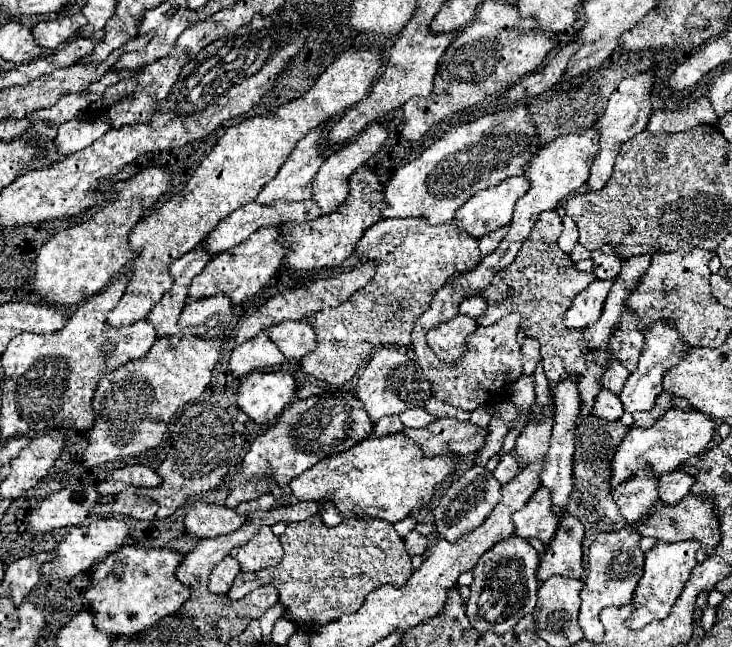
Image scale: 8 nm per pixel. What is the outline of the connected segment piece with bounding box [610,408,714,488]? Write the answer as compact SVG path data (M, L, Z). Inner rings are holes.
M670 408L652 428L636 428L628 430L628 436L618 446L614 462L612 462L612 480L610 486L616 488L620 482L630 478L636 470L652 466L656 474L672 472L688 458L700 454L714 436L714 420L708 414L700 414L700 410L680 410Z

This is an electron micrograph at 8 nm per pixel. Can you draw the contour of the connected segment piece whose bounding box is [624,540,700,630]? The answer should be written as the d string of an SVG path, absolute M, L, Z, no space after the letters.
M684 540L676 544L666 544L658 542L652 550L646 552L646 566L644 566L644 576L640 578L640 586L636 586L636 594L632 598L634 602L634 612L630 614L628 622L624 622L632 630L640 630L652 620L662 620L670 614L676 598L682 594L686 580L692 574L692 568L696 566L696 552L700 548L700 542L696 540Z

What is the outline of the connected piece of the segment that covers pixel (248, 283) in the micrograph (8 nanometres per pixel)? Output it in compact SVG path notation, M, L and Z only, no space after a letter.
M268 226L260 228L252 234L252 238L244 240L240 246L234 246L232 250L226 250L222 254L216 254L212 262L198 274L188 290L188 300L206 298L206 294L218 294L224 292L230 296L234 304L240 304L254 296L282 266L282 260L286 256L286 248L280 244L280 228Z

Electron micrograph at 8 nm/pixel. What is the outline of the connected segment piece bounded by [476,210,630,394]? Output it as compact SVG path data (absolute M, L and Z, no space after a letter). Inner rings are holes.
M548 210L540 214L528 240L522 244L516 260L504 270L500 270L492 278L492 284L488 288L476 292L476 296L482 296L488 304L486 314L476 318L476 322L488 326L510 312L518 312L522 316L522 330L526 332L526 336L532 336L540 342L542 358L558 356L564 362L564 370L576 374L584 374L584 366L588 362L600 362L600 366L604 366L604 372L600 376L602 388L620 394L630 372L618 360L610 358L610 354L588 350L588 346L584 346L582 342L584 328L572 330L564 326L564 314L570 308L572 298L580 294L592 280L596 280L596 276L592 272L580 272L574 266L572 258L556 246L556 238L560 236L560 226L562 226L562 218L556 214L556 210Z

